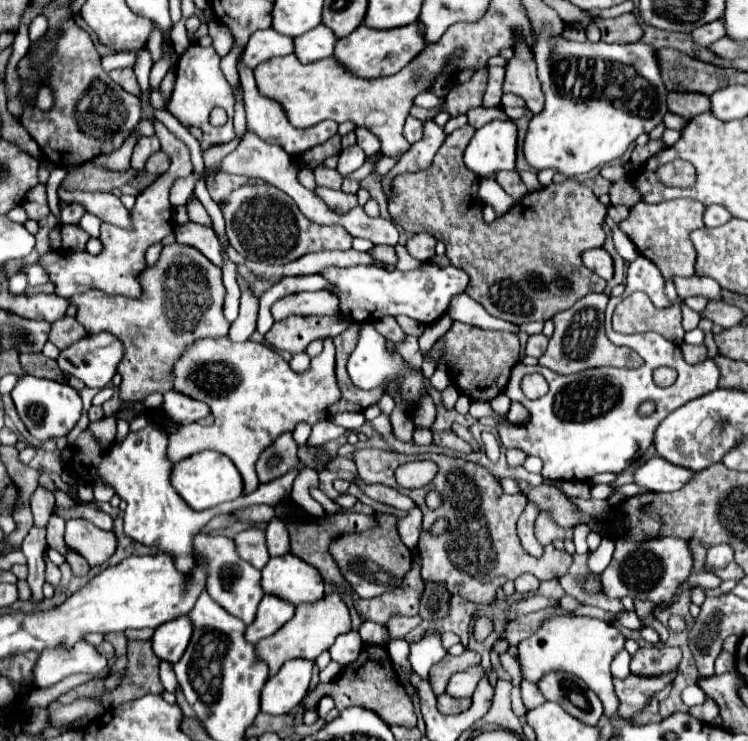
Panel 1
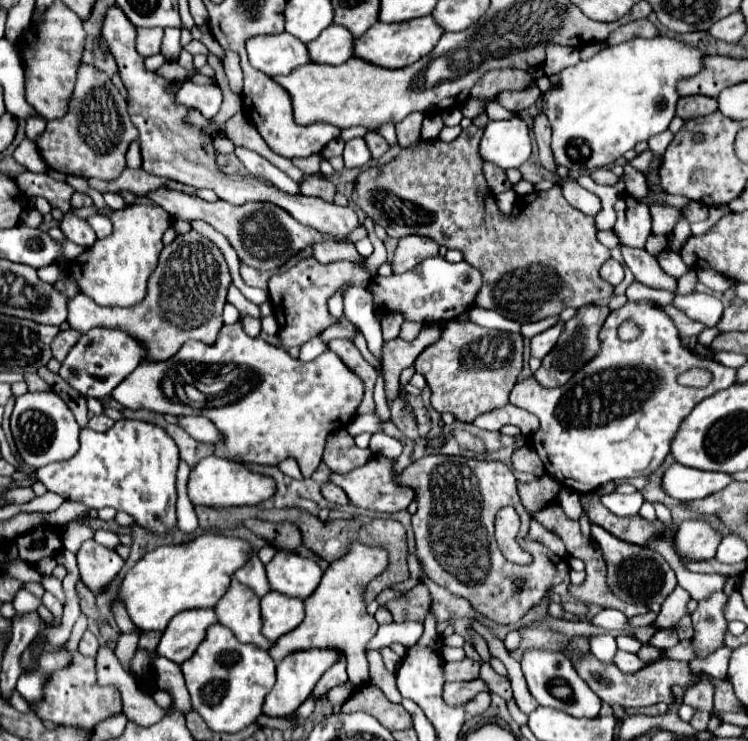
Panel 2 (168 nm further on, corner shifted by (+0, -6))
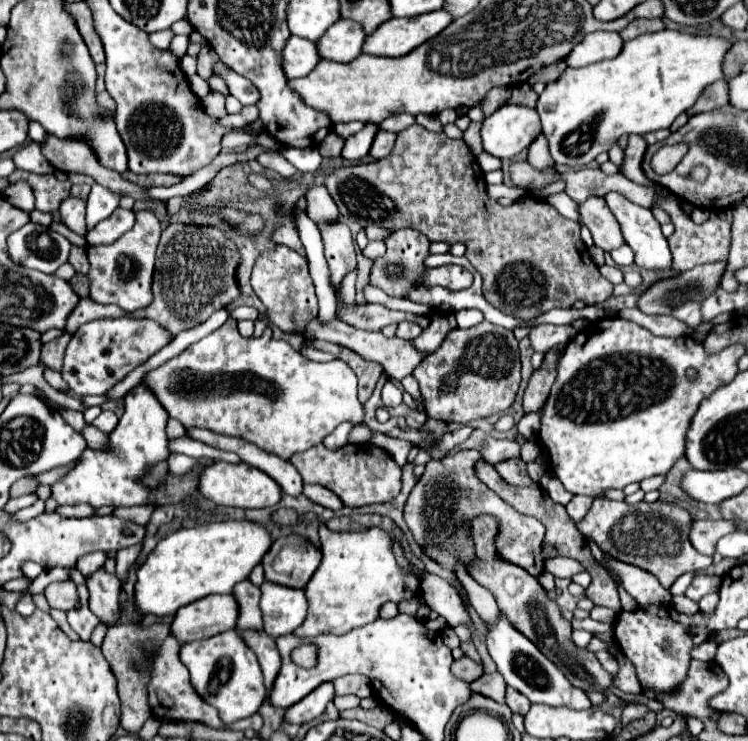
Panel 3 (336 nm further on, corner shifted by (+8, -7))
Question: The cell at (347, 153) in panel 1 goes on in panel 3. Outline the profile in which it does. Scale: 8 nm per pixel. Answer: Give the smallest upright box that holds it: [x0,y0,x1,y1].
[342,123,380,161]

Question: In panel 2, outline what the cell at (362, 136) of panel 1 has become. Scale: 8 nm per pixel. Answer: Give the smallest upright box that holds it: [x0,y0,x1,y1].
[364,132,390,158]

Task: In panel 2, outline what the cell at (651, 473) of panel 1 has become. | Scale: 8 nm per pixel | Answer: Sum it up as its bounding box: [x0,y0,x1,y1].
[660,462,732,500]

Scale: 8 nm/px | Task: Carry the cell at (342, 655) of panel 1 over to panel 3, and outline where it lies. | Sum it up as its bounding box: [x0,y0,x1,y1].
[284,683,334,725]

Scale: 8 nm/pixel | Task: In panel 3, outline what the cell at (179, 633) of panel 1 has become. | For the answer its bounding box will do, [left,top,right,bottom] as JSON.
[172,593,238,645]

